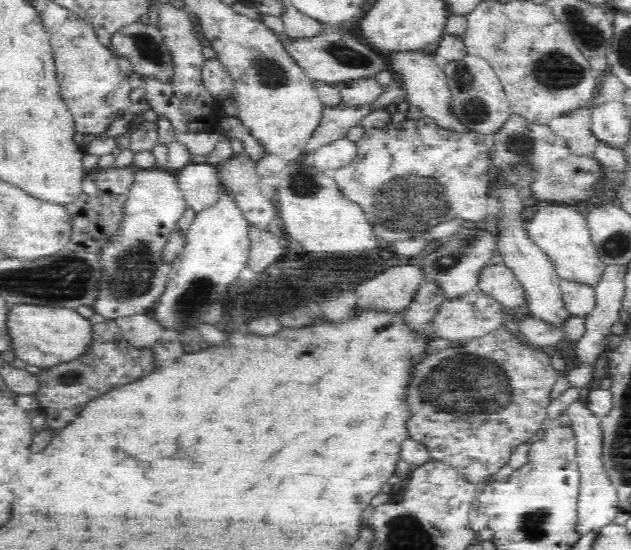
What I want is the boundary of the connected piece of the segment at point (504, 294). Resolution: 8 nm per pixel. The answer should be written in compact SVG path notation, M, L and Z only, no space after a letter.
M490 264L480 270L478 289L490 294L504 307L516 308L526 304L521 282L506 264Z

